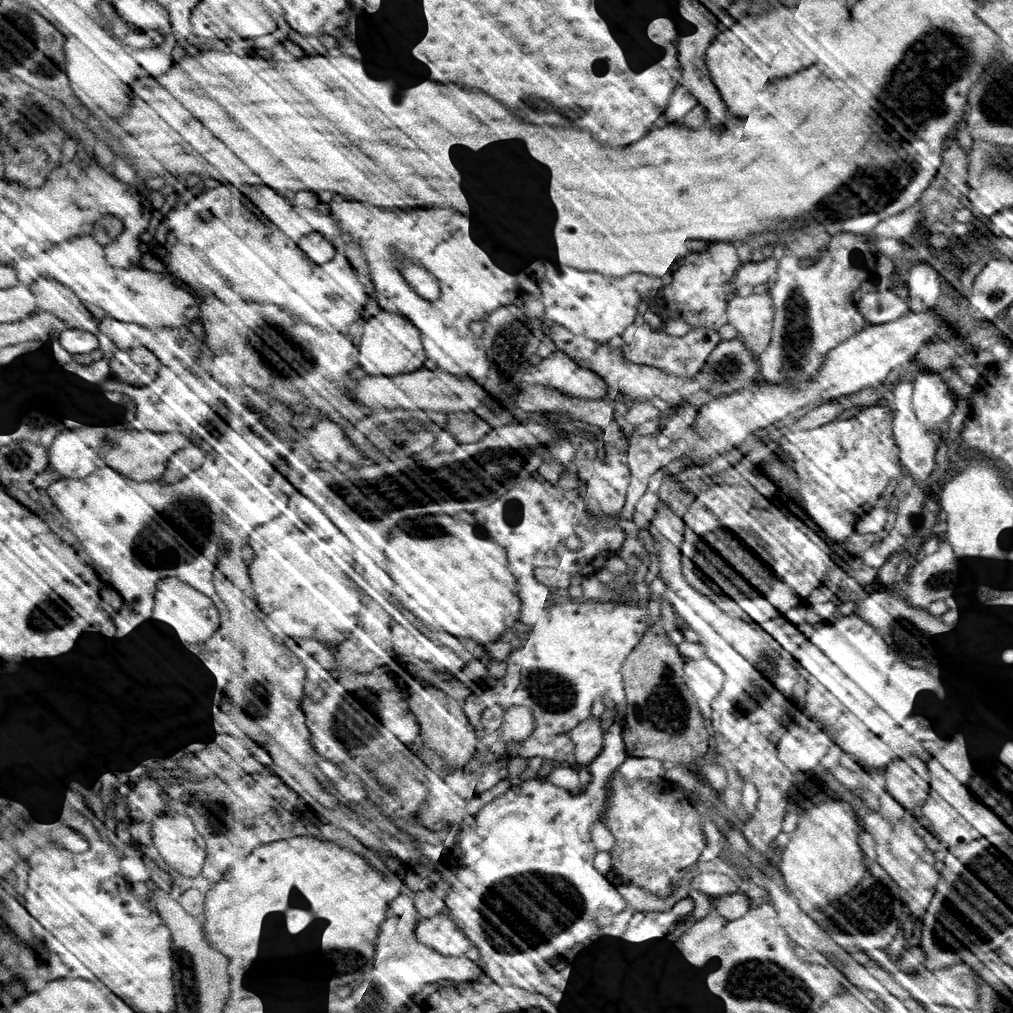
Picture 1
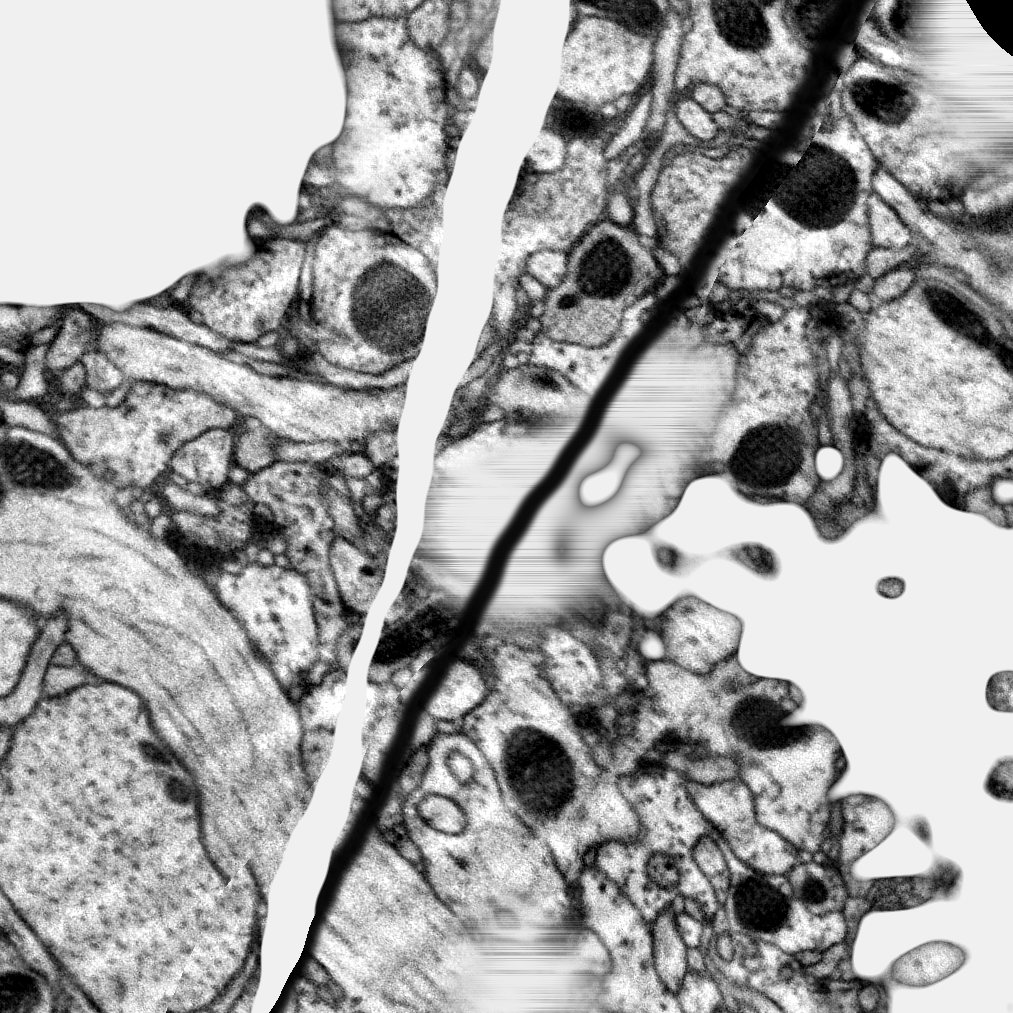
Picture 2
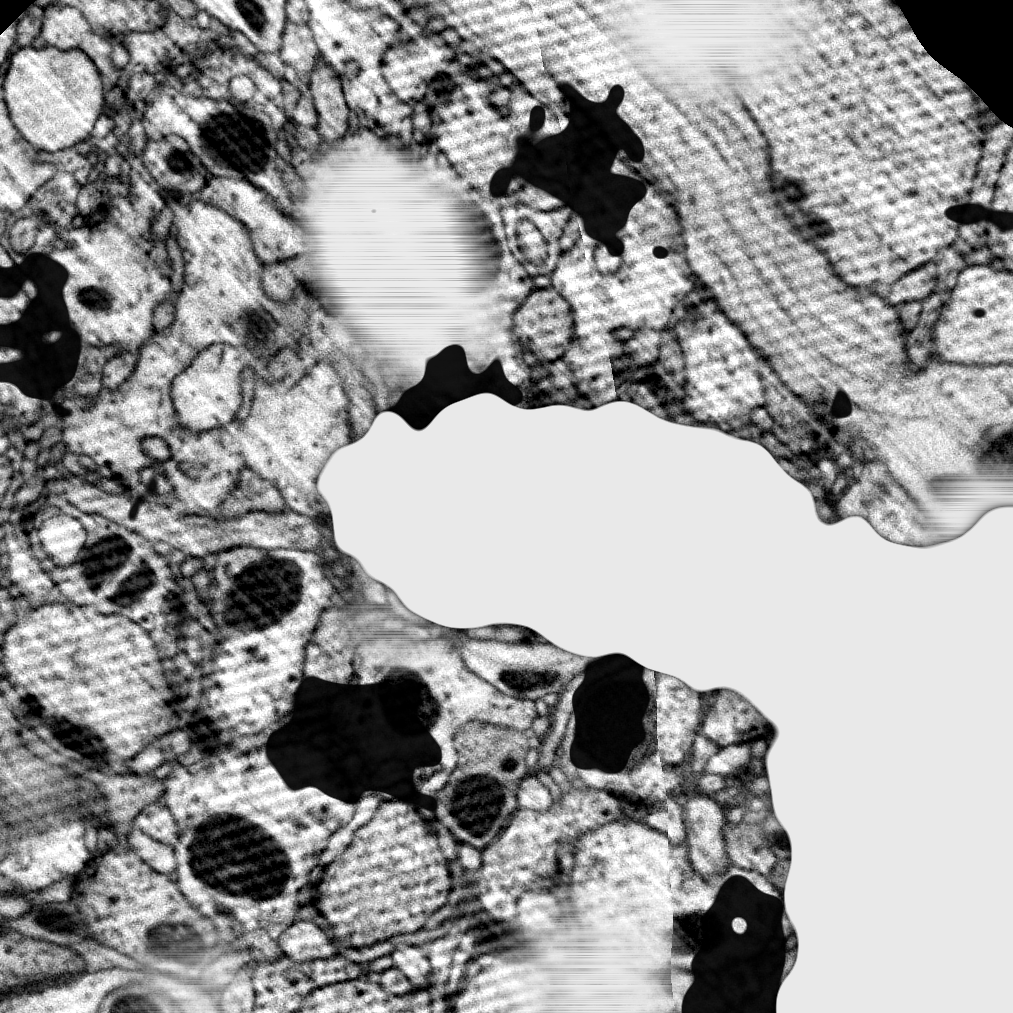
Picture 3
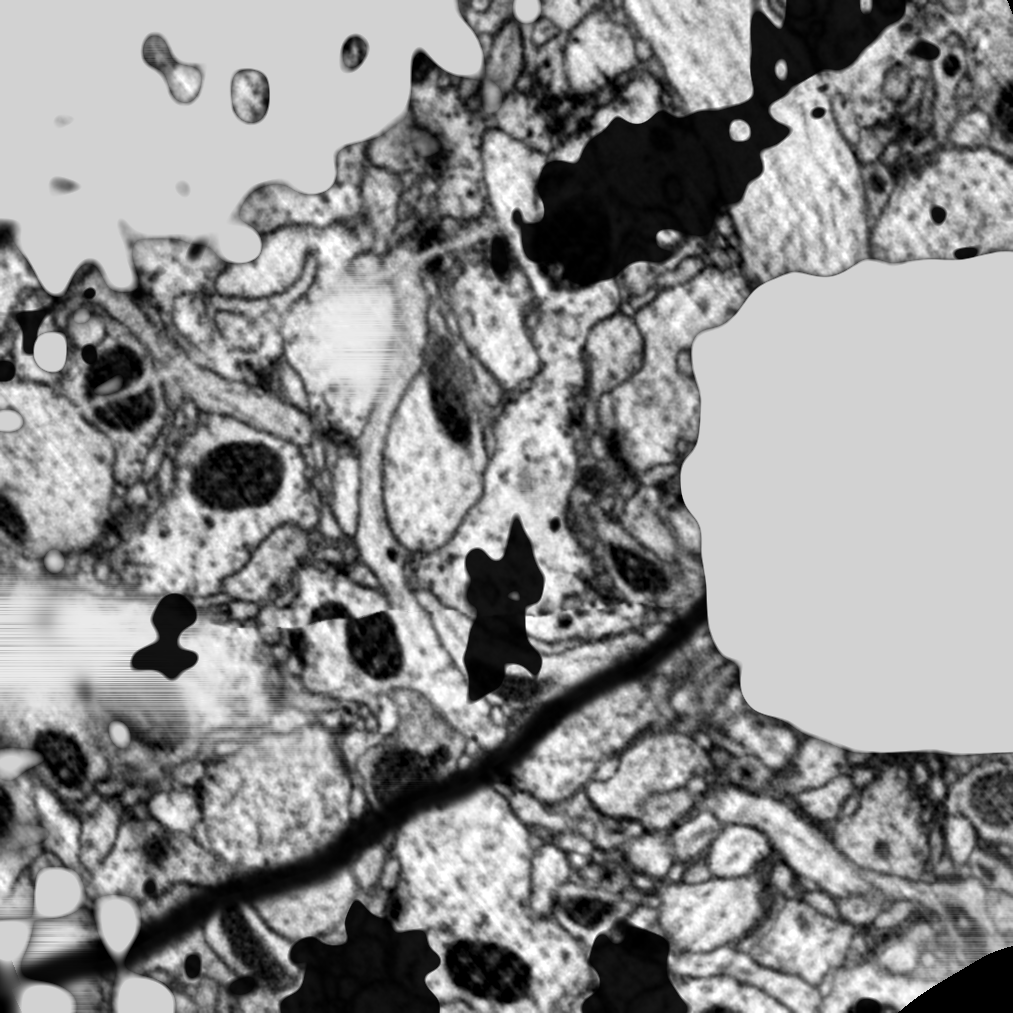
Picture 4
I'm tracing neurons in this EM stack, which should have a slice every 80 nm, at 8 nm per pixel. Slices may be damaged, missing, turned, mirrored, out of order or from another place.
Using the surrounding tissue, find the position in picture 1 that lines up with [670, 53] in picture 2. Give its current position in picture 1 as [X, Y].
[784, 909]

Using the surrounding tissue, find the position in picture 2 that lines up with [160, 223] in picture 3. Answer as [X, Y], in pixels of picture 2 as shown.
[847, 832]

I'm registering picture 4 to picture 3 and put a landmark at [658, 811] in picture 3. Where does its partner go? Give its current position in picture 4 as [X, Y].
[522, 797]

